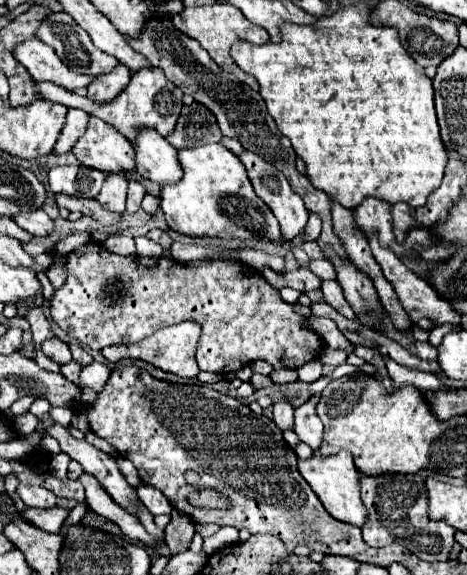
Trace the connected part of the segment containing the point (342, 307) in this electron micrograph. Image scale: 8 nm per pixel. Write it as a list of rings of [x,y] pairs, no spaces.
[[[322,281],[322,293],[326,303],[330,303],[338,313],[342,313],[348,319],[354,319],[356,313],[352,311],[352,307],[348,305],[348,301],[344,301],[344,295],[340,293],[340,285],[336,285],[336,281]]]

